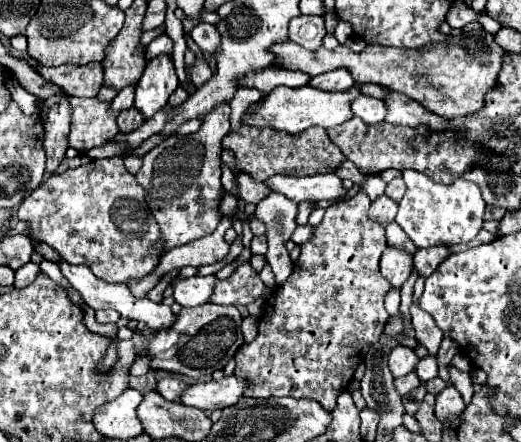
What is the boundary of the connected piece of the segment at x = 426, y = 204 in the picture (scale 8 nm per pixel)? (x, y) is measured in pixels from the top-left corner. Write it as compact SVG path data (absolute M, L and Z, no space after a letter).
M416 169L402 171L406 183L406 195L398 203L396 223L404 229L408 239L418 247L432 245L452 245L452 243L470 243L484 223L484 199L480 189L464 179L458 179L450 185L436 183L428 175L422 175Z

